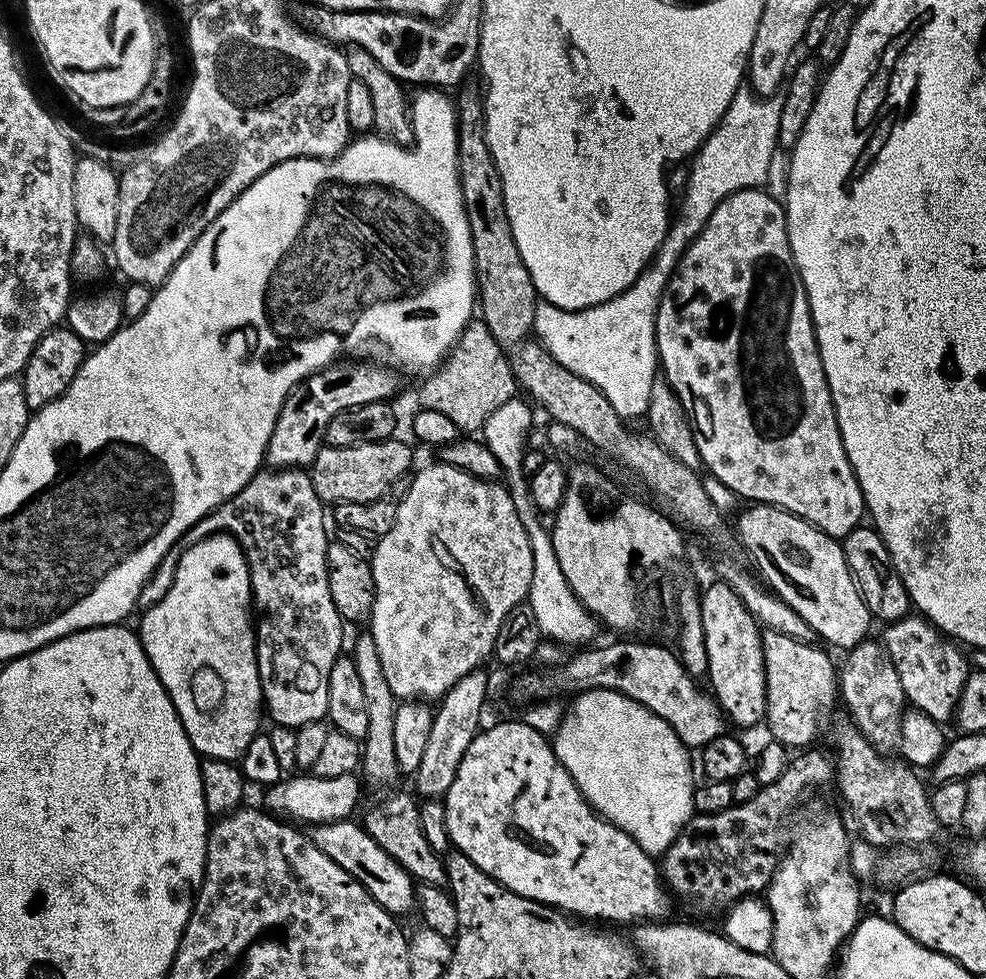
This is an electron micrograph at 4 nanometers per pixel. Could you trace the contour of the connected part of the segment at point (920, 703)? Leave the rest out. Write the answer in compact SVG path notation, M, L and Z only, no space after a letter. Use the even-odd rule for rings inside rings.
M909 614L901 620L893 620L885 628L888 629L884 632L882 647L890 654L894 670L898 670L905 701L916 710L955 709L970 671L965 653L963 656L959 652L961 649L951 639L941 635L919 614Z

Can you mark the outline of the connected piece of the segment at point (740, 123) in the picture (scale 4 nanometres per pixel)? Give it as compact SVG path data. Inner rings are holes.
M741 86L734 94L730 106L718 126L706 139L695 156L691 157L688 170L688 185L684 195L679 197L680 213L668 225L668 233L660 244L652 263L638 274L635 282L622 294L602 302L598 306L583 308L577 312L562 310L553 304L537 303L534 310L532 331L535 339L541 344L554 360L561 363L566 370L572 371L578 378L593 383L609 400L610 405L621 418L628 416L643 417L650 402L650 386L658 379L658 357L656 354L656 315L658 306L664 297L666 286L672 273L680 265L680 260L698 238L698 234L706 226L710 214L730 194L747 188L759 188L767 185L768 171L772 168L772 155L778 152L778 118L782 114L782 99L765 98L753 92L748 86Z

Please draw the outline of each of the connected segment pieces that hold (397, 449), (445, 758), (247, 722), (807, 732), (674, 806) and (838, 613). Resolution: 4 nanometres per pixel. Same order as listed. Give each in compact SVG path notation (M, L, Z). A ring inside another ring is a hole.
M393 438L382 442L366 442L362 446L346 446L345 448L322 446L310 466L310 475L318 498L324 501L325 505L332 506L337 502L341 504L369 504L381 499L387 493L384 491L395 480L402 479L401 481L403 481L409 475L408 467L411 464L411 446L403 444L400 438Z
M484 670L466 674L466 678L459 680L447 694L439 697L438 707L432 713L430 738L422 754L422 762L414 774L415 791L421 797L443 798L447 796L450 786L454 786L454 774L458 774L458 766L462 766L462 758L466 758L470 742L474 742L476 733L481 731L480 719L484 716L484 703L487 700L488 676Z
M217 533L190 545L180 560L178 556L174 582L170 582L166 598L143 609L138 635L150 666L154 666L154 674L158 674L170 702L174 702L174 710L178 710L178 718L182 718L182 726L194 750L209 760L236 762L261 731L262 697L248 560L234 536Z
M764 628L762 654L766 670L766 725L772 731L771 739L792 750L804 750L820 732L820 723L828 707L838 696L838 668L823 652L823 647L803 644L786 634Z
M591 688L588 692L579 693L573 700L576 701L561 715L560 724L550 740L558 762L562 762L570 778L574 778L578 790L596 815L630 834L630 838L634 838L634 842L638 842L638 846L642 846L649 856L663 857L694 815L694 760L688 757L691 756L689 749L684 747L678 734L674 734L674 730L670 730L670 726L658 718L658 714L646 710L646 706L634 702L634 698L626 694Z
M753 503L736 518L734 532L739 547L744 547L756 563L759 579L797 611L825 645L847 650L867 641L864 639L874 618L850 574L850 566L846 566L841 541L775 504Z

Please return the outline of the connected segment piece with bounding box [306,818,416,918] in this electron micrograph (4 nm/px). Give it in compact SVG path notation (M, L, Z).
M349 818L336 820L333 824L317 824L307 829L306 835L314 842L314 846L318 846L318 850L322 850L322 854L326 854L326 858L338 862L338 866L342 866L342 870L346 870L350 878L358 881L370 894L370 898L378 902L378 906L397 918L403 917L403 912L413 911L416 903L416 884L411 874L398 866L398 862L394 862L394 858L390 858L390 854L386 854L386 850L382 850L378 842L374 842L363 823L356 821L355 824L354 821L355 819Z

